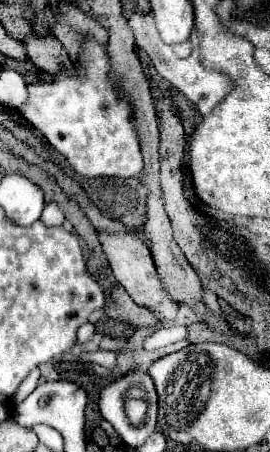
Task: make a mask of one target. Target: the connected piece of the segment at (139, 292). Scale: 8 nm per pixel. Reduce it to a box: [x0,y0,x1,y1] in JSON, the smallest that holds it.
[99,233,181,319]

